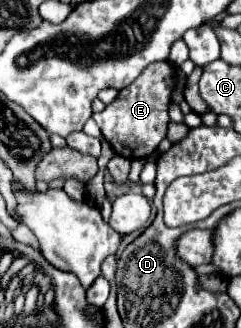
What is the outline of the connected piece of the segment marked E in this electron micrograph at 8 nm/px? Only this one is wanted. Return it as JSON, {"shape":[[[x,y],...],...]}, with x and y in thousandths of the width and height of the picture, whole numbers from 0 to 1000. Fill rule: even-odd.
{"shape":[[[660,186],[618,198],[585,229],[577,247],[552,247],[527,271],[502,271],[485,302],[436,326],[436,338],[394,345],[386,363],[402,369],[427,418],[461,436],[485,473],[527,485],[610,485],[660,448],[660,436],[693,412],[701,381],[701,320],[710,284],[734,259],[734,210],[701,186]]]}

